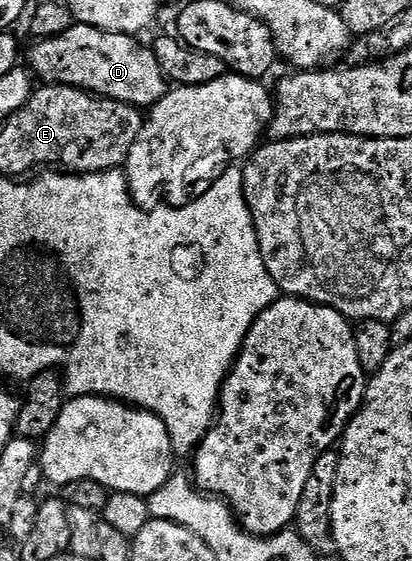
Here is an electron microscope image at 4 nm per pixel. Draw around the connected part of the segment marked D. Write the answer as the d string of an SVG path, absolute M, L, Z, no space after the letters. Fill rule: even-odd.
M73 24L61 36L36 41L35 47L28 54L26 51L25 62L28 62L26 65L30 73L36 79L43 78L39 80L44 83L76 86L79 90L88 90L89 93L98 94L101 98L112 98L130 106L150 108L167 95L169 83L163 75L161 64L157 64L154 49L150 45L142 46L139 41L138 37L130 34L114 34L92 26Z

